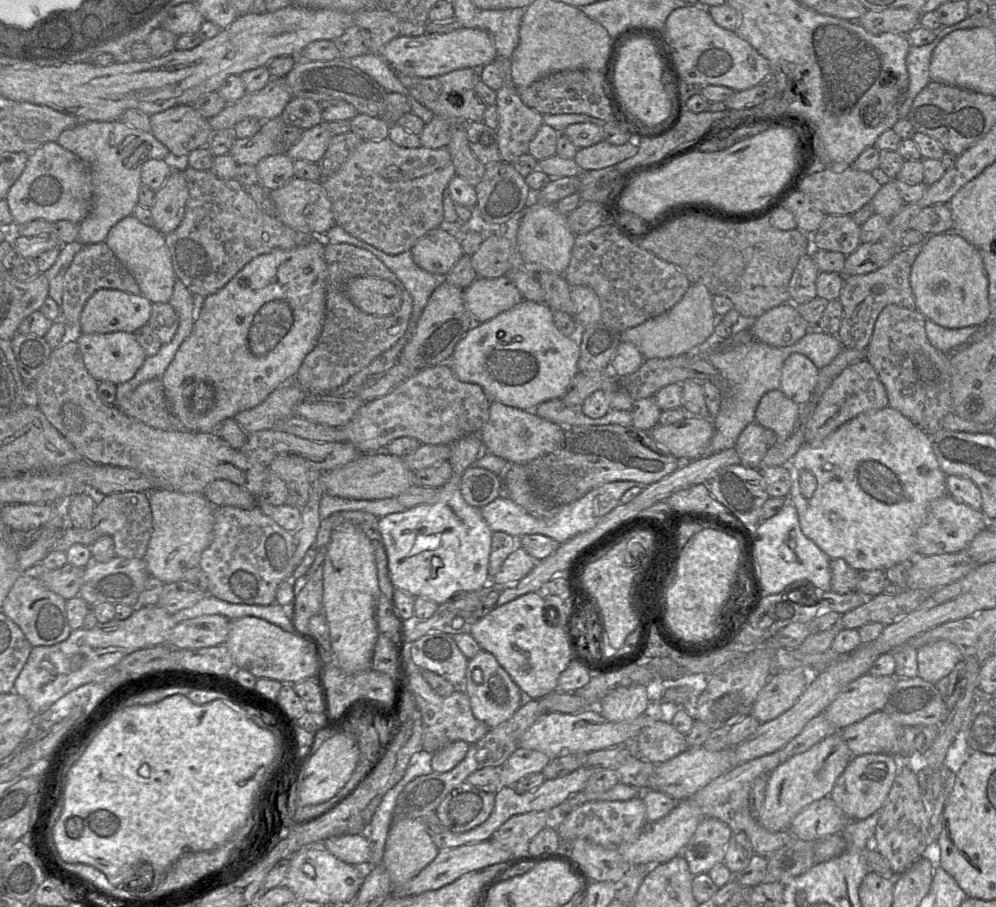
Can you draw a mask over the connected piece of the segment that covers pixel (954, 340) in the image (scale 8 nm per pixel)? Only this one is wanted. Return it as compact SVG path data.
M926 318L925 330L930 343L938 350L951 355L957 348L965 345L979 326L951 329L942 327Z

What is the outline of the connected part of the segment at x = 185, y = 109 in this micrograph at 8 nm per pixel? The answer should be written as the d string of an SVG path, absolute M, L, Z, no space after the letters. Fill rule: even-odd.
M177 105L149 115L151 133L170 152L170 161L183 161L190 152L208 144L213 133L209 120L197 112L192 105Z

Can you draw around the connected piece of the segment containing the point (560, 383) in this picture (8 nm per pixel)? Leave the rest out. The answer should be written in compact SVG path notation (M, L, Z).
M523 299L518 305L474 326L458 341L450 357L450 368L462 382L480 385L491 401L521 410L534 410L552 399L561 399L578 373L580 345L560 333L553 321L553 310L545 303Z

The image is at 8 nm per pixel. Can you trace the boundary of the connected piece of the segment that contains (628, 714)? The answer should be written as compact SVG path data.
M646 685L619 687L605 696L597 708L611 722L631 721L649 708Z

